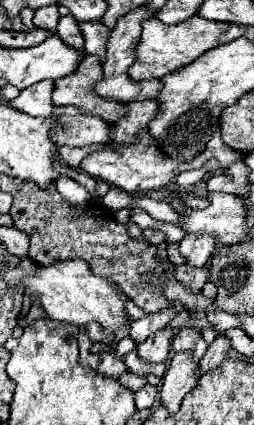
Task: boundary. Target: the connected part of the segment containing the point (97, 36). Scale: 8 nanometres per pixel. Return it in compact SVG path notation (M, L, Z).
M80 22L82 34L84 34L84 52L86 54L94 54L100 58L100 62L104 62L106 58L106 42L112 34L110 28L106 28L102 22Z

